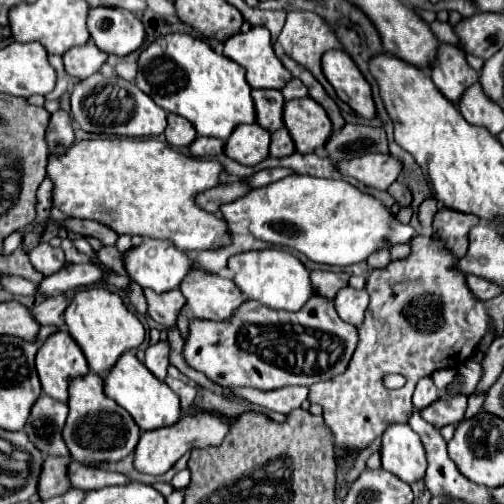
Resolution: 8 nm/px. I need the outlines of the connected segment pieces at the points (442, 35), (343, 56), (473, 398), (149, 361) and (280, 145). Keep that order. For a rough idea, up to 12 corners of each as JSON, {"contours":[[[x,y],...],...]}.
{"contours":[[[431,22],[435,32],[441,42],[459,46],[457,36],[449,22]],[[345,50],[325,52],[321,68],[345,104],[375,116],[371,86]],[[471,394],[465,418],[475,416],[485,402],[485,394]],[[159,340],[145,352],[145,366],[165,380],[169,340]],[[281,128],[271,134],[269,154],[285,158],[295,152],[295,144]]]}

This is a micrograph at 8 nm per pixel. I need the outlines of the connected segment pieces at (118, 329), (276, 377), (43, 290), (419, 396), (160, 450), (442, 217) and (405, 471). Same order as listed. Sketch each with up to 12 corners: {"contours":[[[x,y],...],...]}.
{"contours":[[[75,294],[65,326],[99,376],[139,348],[143,324],[119,294]],[[313,294],[189,318],[185,362],[229,388],[343,372],[357,328]],[[73,264],[39,284],[41,296],[63,294],[101,280],[101,270]],[[431,376],[417,382],[415,410],[427,408],[439,398]],[[209,410],[141,432],[133,466],[165,474],[193,446],[221,444],[227,422]],[[441,206],[433,236],[455,258],[469,246],[479,216]],[[389,424],[381,460],[407,484],[427,468],[425,448],[409,424]]]}

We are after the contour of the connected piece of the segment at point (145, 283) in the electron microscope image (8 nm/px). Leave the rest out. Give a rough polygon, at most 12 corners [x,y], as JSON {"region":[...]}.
{"region":[[163,240],[123,254],[141,288],[179,288],[193,262]]}

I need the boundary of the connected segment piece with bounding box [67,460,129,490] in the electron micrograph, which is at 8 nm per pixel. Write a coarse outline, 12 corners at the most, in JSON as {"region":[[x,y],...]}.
{"region":[[75,460],[69,464],[71,486],[99,490],[129,482],[119,472],[97,470]]}

